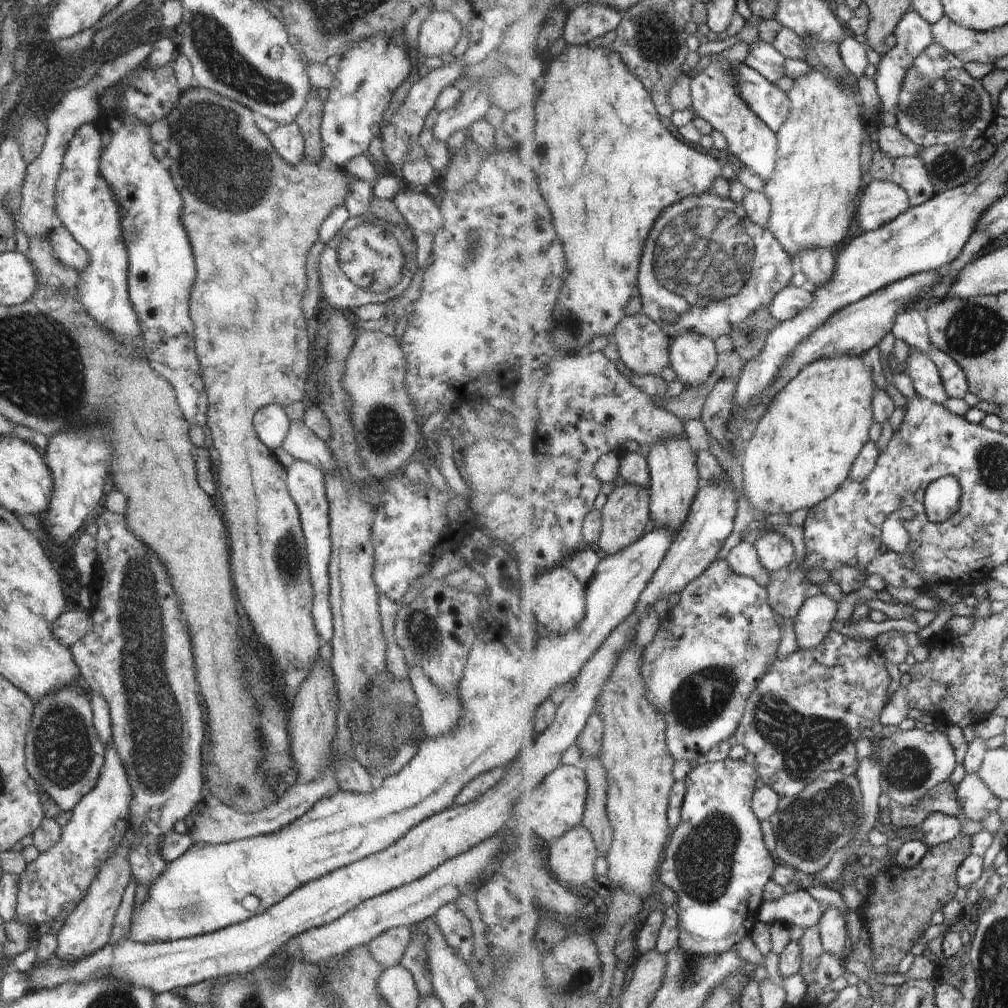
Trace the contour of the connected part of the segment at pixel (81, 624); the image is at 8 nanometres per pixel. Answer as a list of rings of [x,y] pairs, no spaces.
[[[86,609],[64,612],[54,622],[52,628],[52,636],[64,644],[64,646],[72,647],[72,644],[82,640],[88,632],[94,630],[94,622],[90,612]]]

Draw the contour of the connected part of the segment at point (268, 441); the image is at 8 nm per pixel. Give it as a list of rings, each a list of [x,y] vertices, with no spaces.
[[[266,405],[253,417],[253,428],[260,441],[274,451],[280,449],[286,440],[290,422],[280,405]]]

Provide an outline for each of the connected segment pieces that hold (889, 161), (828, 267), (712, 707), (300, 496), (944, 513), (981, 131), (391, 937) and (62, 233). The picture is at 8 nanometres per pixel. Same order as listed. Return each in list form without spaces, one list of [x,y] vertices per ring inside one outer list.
[[[879,150],[874,157],[872,176],[905,188],[911,196],[911,203],[914,207],[938,195],[937,188],[930,178],[929,168],[920,157],[895,159]]]
[[[830,249],[804,251],[796,258],[796,267],[806,274],[812,290],[828,285],[837,271],[838,252]]]
[[[718,559],[710,569],[705,570],[692,584],[688,585],[681,594],[681,601],[669,609],[666,618],[661,619],[660,629],[654,640],[645,648],[643,675],[649,686],[648,698],[665,714],[668,723],[667,741],[669,749],[677,760],[689,760],[690,762],[705,760],[705,755],[718,744],[730,740],[736,736],[741,727],[744,715],[747,713],[747,704],[751,700],[752,693],[760,686],[760,681],[767,676],[770,669],[778,660],[778,640],[770,640],[770,598],[768,584],[761,583],[755,578],[738,574],[729,563],[729,560]]]
[[[295,460],[287,470],[288,491],[290,497],[294,500],[298,508],[302,532],[306,544],[306,562],[308,562],[308,572],[310,572],[310,582],[312,584],[313,604],[312,619],[316,632],[321,640],[330,643],[333,638],[333,618],[330,608],[329,594],[329,562],[332,553],[330,541],[330,520],[329,520],[329,503],[325,494],[325,479],[320,470],[305,461]]]
[[[947,476],[934,481],[924,497],[930,520],[935,523],[943,523],[958,511],[963,497],[963,486],[960,479],[955,476]]]
[[[934,41],[928,50],[925,50],[912,65],[912,68],[908,71],[907,77],[905,78],[902,92],[901,92],[901,104],[896,109],[893,114],[893,120],[898,124],[900,130],[907,134],[914,143],[919,144],[921,147],[931,147],[934,145],[959,145],[960,147],[970,147],[980,136],[985,137],[986,130],[992,126],[995,118],[994,116],[998,115],[997,111],[994,111],[994,104],[992,104],[992,96],[990,92],[986,90],[986,86],[984,86],[984,82],[982,79],[977,79],[966,70],[966,66],[964,66],[965,62],[963,59],[958,58],[952,51],[949,51],[945,46],[942,46],[940,43]]]
[[[393,927],[367,944],[371,955],[385,968],[396,966],[412,936],[410,927]]]
[[[55,225],[50,236],[50,246],[54,258],[64,268],[72,268],[79,272],[88,268],[90,264],[88,252],[76,242],[65,227]]]

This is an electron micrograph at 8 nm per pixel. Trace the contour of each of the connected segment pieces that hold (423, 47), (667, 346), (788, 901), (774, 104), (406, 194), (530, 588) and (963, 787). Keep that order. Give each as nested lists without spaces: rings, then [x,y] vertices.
[[[433,9],[422,22],[417,48],[426,58],[450,53],[461,40],[462,27],[449,11]]]
[[[647,314],[626,315],[616,327],[615,338],[621,364],[629,372],[641,375],[660,375],[664,368],[671,366],[671,338],[660,323],[654,322]]]
[[[805,884],[797,893],[786,893],[779,901],[765,900],[759,920],[765,923],[777,920],[788,927],[797,924],[803,929],[818,925],[826,911],[820,908],[820,902],[807,889],[808,884]]]
[[[747,63],[734,66],[733,73],[739,82],[743,99],[775,133],[779,133],[792,112],[793,100],[790,95]]]
[[[404,188],[392,200],[414,232],[432,235],[434,238],[436,232],[444,226],[444,216],[429,193],[418,194]]]
[[[556,565],[544,574],[537,574],[536,582],[519,588],[519,602],[526,613],[532,609],[539,618],[542,630],[556,634],[569,633],[587,618],[587,585],[567,567]]]
[[[979,772],[968,773],[959,784],[959,801],[965,812],[965,820],[980,821],[1000,810],[1003,798],[996,796],[991,786]]]

